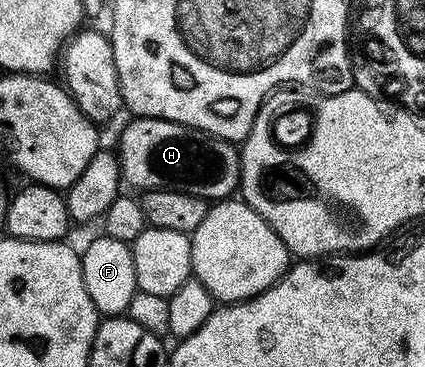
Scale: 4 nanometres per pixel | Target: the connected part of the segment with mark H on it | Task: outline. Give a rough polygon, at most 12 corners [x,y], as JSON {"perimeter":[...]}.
{"perimeter":[[162,117],[119,137],[135,191],[214,203],[240,188],[240,150]]}

